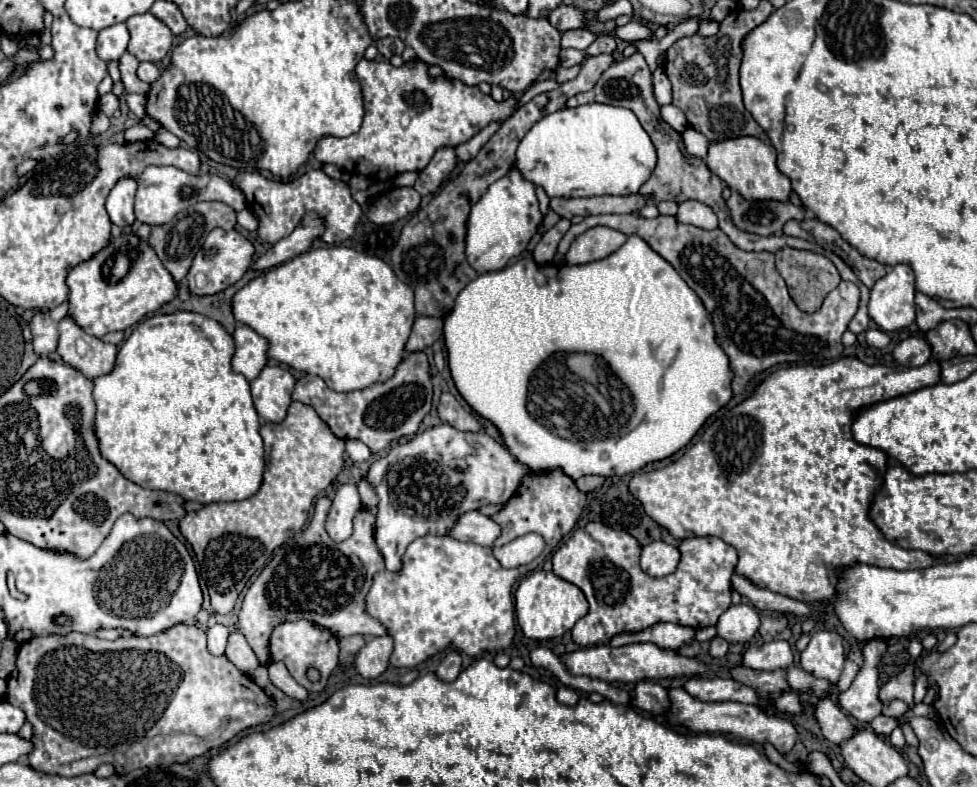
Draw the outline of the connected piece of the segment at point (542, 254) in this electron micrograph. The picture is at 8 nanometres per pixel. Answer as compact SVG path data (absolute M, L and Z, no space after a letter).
M560 219L550 231L546 231L544 235L542 235L542 239L538 241L538 245L534 247L534 261L538 261L540 265L542 263L550 263L552 261L552 257L554 257L554 253L556 253L556 249L558 249L558 243L560 243L560 239L564 237L564 233L570 229L570 221L568 219Z

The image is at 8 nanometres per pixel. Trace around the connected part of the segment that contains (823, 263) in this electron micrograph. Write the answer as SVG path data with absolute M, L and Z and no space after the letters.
M784 247L776 253L776 269L778 273L784 277L790 297L794 299L794 303L798 305L798 309L802 309L804 313L814 313L820 309L824 297L838 287L840 283L840 275L834 267L834 263L818 253L810 253L810 251L798 251L792 247Z

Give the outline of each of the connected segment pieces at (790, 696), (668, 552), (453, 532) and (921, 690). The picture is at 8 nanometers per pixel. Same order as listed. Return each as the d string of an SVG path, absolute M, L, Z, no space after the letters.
M790 691L790 693L784 693L784 695L780 697L780 711L782 711L782 713L802 713L804 707L802 707L798 695Z
M652 541L642 549L640 567L650 577L666 577L674 573L678 561L680 561L680 553L676 547L666 545L664 541Z
M468 511L460 515L456 525L448 531L448 535L458 541L468 541L468 543L478 543L478 545L492 545L498 533L500 533L498 525L490 517L478 511Z
M921 674L915 680L916 687L914 688L914 702L915 704L921 703L928 691L928 679L927 676Z

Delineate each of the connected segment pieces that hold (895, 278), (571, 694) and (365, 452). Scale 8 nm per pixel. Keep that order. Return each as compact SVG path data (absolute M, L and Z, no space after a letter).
M896 265L870 289L868 313L882 331L904 329L916 317L914 293L914 271L908 265Z
M560 687L556 695L558 695L558 701L562 701L564 705L576 705L578 703L578 691L572 687Z
M348 439L346 441L346 453L348 453L348 457L354 463L360 463L360 461L368 461L370 459L370 449L362 441L358 441L358 439Z

